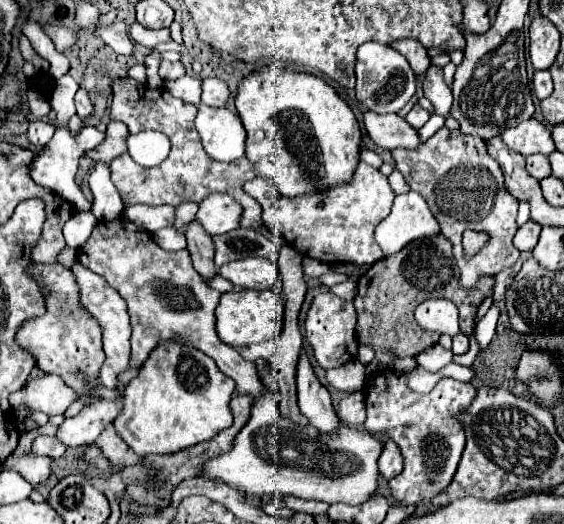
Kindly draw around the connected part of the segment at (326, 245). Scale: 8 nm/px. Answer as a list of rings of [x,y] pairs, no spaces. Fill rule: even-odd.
[[[359,162],[349,184],[331,188],[329,192],[285,198],[271,184],[267,184],[265,178],[249,180],[243,190],[261,204],[261,220],[265,228],[269,232],[279,232],[293,248],[305,256],[327,264],[374,264],[383,258],[382,250],[373,240],[373,230],[391,212],[395,192],[387,176],[365,162]]]

